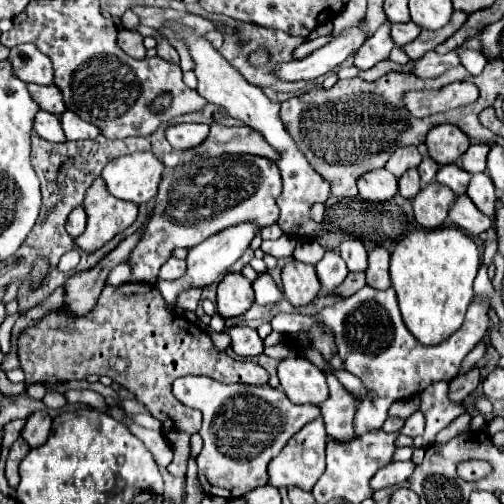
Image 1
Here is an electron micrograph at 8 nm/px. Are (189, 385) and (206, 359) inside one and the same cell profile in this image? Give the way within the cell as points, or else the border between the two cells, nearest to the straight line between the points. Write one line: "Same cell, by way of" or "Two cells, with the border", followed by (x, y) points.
Two cells, with the border (199, 411), (185, 406), (182, 402), (179, 402), (179, 399), (174, 397), (172, 383), (177, 378), (183, 376), (201, 375), (218, 380), (223, 384)

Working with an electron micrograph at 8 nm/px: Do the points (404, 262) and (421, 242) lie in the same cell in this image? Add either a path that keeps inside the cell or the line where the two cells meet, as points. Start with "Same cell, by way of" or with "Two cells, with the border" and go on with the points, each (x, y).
Same cell, by way of (410, 252)

